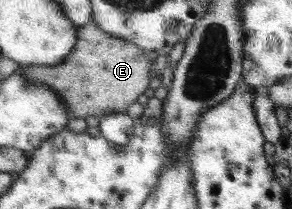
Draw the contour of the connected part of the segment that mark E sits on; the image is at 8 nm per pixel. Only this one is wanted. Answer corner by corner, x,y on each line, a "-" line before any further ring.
94,21
80,28
77,46
60,65
20,65
18,71
30,81
40,81
61,94
69,106
69,118
94,115
102,118
108,113
127,112
150,82
150,70
155,62
138,45
111,36

